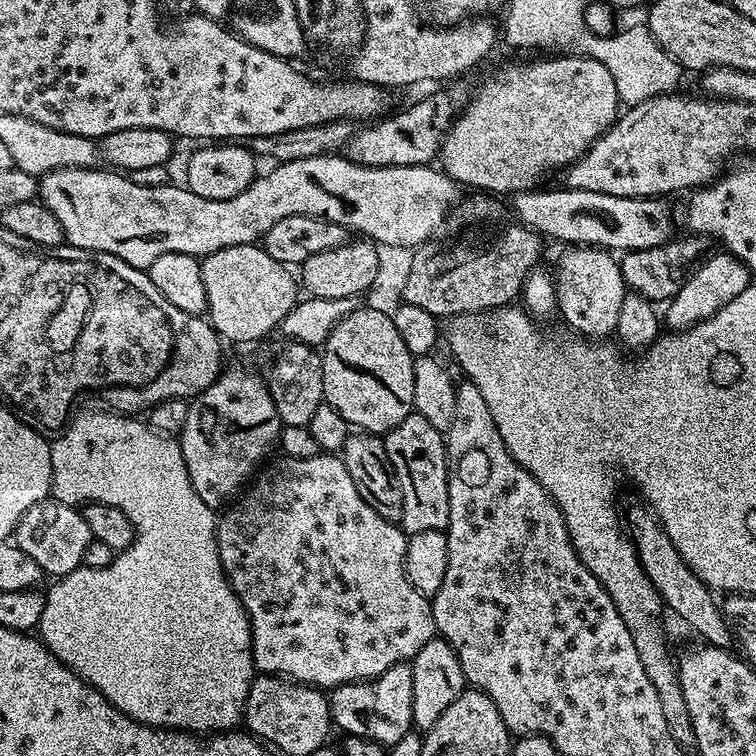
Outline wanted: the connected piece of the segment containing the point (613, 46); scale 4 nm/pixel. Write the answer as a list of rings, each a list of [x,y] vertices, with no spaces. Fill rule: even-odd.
[[[640,22],[612,36],[602,36],[592,29],[588,33],[588,40],[592,40],[592,52],[585,56],[594,58],[610,71],[623,105],[631,106],[646,98],[673,91],[673,86],[682,75],[680,64],[665,51],[645,23]]]

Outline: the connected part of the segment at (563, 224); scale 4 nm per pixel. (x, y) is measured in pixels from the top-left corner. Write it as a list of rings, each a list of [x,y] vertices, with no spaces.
[[[567,186],[549,192],[525,190],[515,193],[514,215],[541,237],[553,236],[564,246],[607,248],[616,254],[652,248],[661,243],[660,232],[668,228],[668,200],[642,196],[615,196]]]

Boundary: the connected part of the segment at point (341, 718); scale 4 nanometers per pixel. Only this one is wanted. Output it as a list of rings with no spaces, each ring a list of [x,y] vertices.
[[[403,663],[395,664],[371,682],[339,684],[337,688],[331,689],[332,722],[337,729],[341,728],[342,733],[349,736],[368,739],[379,746],[393,746],[406,733],[413,731],[413,698],[411,667]]]

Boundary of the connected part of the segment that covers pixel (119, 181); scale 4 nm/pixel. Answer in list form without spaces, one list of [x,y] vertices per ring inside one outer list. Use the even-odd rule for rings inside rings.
[[[329,154],[298,158],[272,167],[276,168],[270,169],[268,176],[257,175],[242,194],[225,200],[207,200],[186,186],[179,188],[175,182],[139,184],[119,171],[103,172],[100,166],[59,168],[39,177],[38,200],[46,205],[54,218],[58,218],[58,222],[62,222],[64,239],[71,247],[114,254],[122,258],[122,262],[146,270],[154,258],[162,258],[167,252],[203,258],[230,246],[263,241],[274,222],[282,222],[282,218],[294,214],[322,218],[327,224],[347,228],[349,233],[359,234],[380,246],[389,244],[392,248],[415,250],[427,245],[427,240],[431,241],[437,235],[435,232],[445,227],[454,205],[462,196],[461,189],[447,172],[426,164],[375,168],[356,164],[340,154]]]

